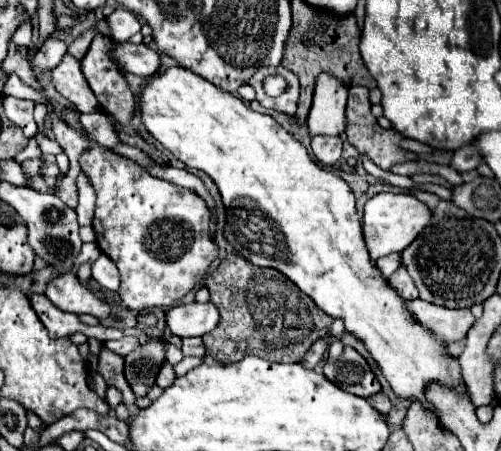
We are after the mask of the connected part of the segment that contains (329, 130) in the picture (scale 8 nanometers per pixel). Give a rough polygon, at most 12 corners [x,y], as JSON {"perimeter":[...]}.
{"perimeter":[[320,75],[308,135],[338,137],[348,127],[348,89]]}

